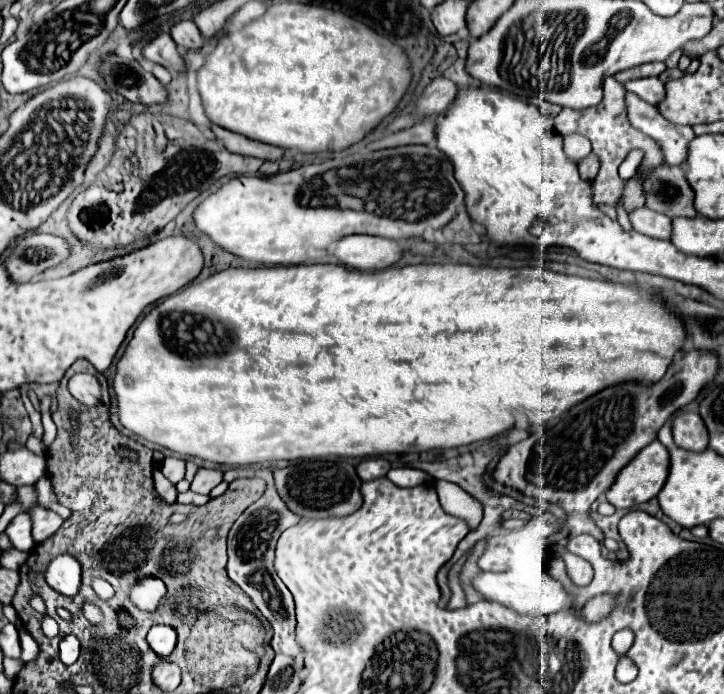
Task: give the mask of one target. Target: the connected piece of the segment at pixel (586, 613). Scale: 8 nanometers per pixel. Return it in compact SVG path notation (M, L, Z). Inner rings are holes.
M597 596L597 598L589 600L589 602L585 604L585 608L581 608L581 616L583 616L585 620L593 622L593 620L603 618L605 612L611 612L613 606L615 606L615 602L613 602L611 596Z

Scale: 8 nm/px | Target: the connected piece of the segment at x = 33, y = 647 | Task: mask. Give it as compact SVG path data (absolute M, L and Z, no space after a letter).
M21 628L19 630L21 632L21 648L23 648L23 654L21 654L21 660L27 664L27 662L33 662L37 656L39 656L39 652L41 652L41 648L39 648L39 644L35 642L35 640L31 640L31 636Z

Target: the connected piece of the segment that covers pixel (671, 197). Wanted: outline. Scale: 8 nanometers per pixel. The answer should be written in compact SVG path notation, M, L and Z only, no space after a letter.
M661 164L645 178L647 208L661 212L669 218L695 218L697 210L693 206L695 192L689 186L685 172L677 166Z

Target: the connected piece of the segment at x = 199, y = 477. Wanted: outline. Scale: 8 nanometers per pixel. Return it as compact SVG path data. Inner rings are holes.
M201 468L195 474L195 480L191 482L191 490L197 492L197 494L209 496L209 492L221 482L221 478L223 478L221 470L205 470L205 468Z

